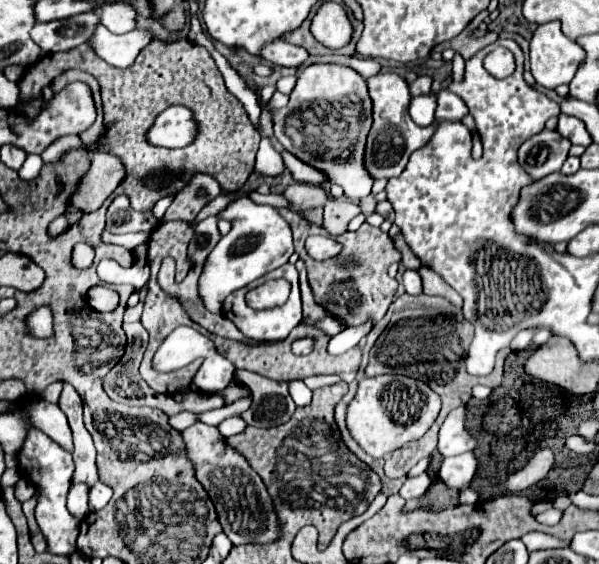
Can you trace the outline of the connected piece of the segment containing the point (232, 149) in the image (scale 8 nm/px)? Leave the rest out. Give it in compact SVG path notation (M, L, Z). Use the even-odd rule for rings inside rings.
M153 41L137 55L137 61L129 69L117 69L107 61L101 61L89 45L79 45L77 49L41 57L35 65L31 65L19 81L21 97L27 99L39 95L43 85L49 85L59 73L73 67L91 73L101 85L107 127L107 137L101 147L123 159L127 173L119 187L125 195L133 189L133 197L129 197L131 207L151 207L163 195L183 189L195 171L213 175L221 183L223 191L239 189L251 175L257 153L257 129L251 125L237 97L227 91L223 75L203 45L191 41L163 45ZM169 105L187 105L197 117L197 137L189 147L161 149L149 145L145 137L147 129L153 127L157 113L165 111ZM241 149L245 149L245 157L241 157ZM149 165L155 169L159 167L159 173L149 173ZM177 183L183 185L177 187Z

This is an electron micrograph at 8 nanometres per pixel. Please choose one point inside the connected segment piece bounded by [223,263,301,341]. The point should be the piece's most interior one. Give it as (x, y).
(273, 324)

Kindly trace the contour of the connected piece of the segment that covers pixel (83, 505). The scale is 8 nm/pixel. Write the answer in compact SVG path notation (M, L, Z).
M77 483L69 491L67 507L69 507L69 513L75 515L77 519L83 519L87 515L87 511L89 511L89 507L87 507L87 493L89 493L89 485L85 485L85 483Z

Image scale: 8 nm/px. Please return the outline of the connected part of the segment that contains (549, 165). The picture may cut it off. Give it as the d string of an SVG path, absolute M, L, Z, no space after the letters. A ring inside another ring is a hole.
M545 129L519 147L519 165L533 179L541 179L561 169L563 161L567 159L569 147L569 139L561 137L557 131Z

